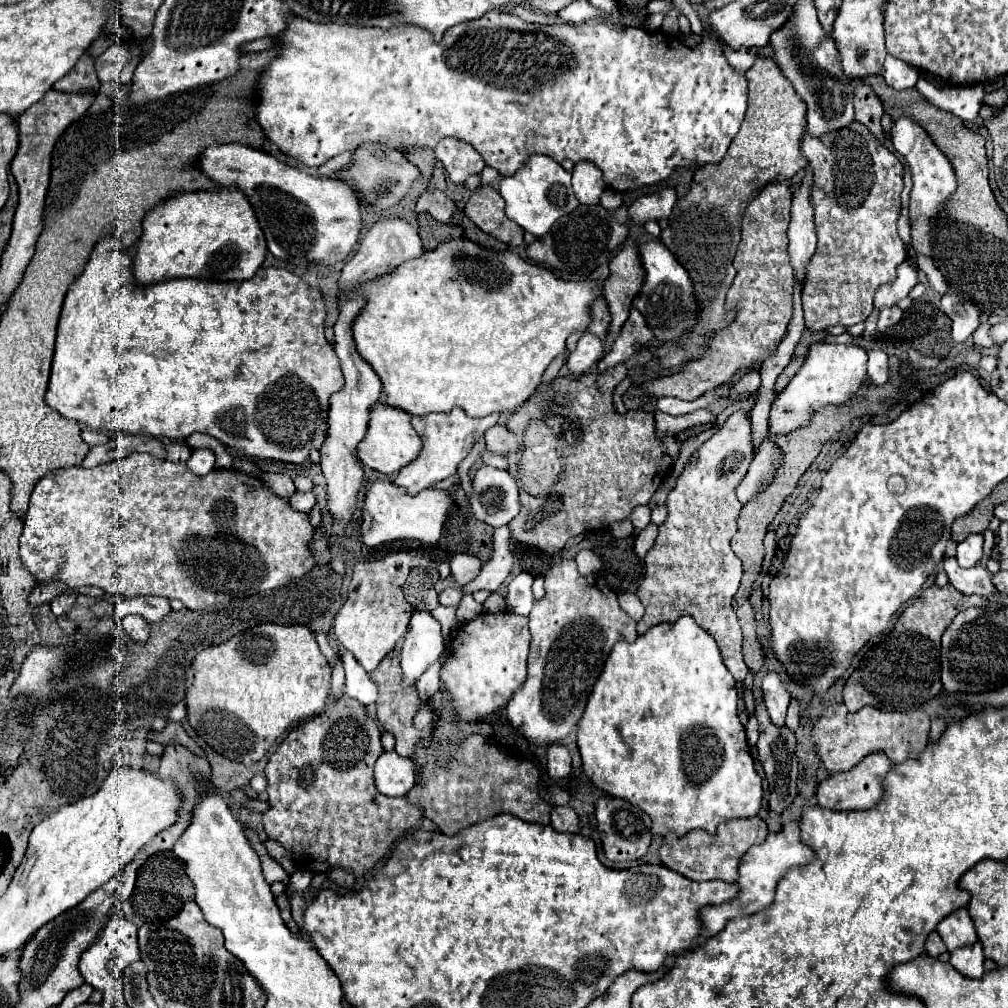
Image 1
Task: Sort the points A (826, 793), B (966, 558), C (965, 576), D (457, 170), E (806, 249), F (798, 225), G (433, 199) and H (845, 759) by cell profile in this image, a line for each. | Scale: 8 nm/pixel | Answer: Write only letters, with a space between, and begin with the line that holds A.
A
B
C
D
E F
G
H

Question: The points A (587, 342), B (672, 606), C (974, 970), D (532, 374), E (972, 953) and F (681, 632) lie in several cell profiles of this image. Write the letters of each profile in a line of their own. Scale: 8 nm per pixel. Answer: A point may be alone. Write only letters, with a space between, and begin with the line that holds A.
A
B
C E
D
F

